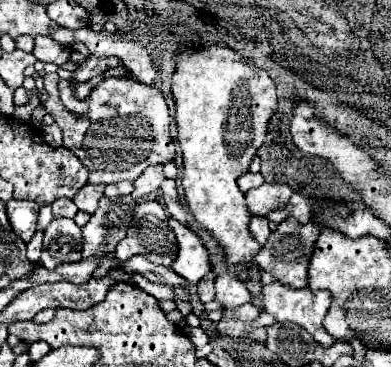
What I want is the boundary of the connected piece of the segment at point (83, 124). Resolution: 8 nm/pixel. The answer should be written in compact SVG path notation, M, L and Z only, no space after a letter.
M45 73L45 89L49 91L49 99L43 103L45 111L53 115L55 123L63 131L63 147L71 149L81 163L89 169L89 183L119 183L119 181L135 181L149 165L153 163L165 163L175 157L175 141L171 139L169 127L171 127L171 115L167 109L167 103L159 89L141 85L135 79L125 77L107 77L103 79L89 97L89 111L85 117L75 117L59 99L59 75L57 73Z

